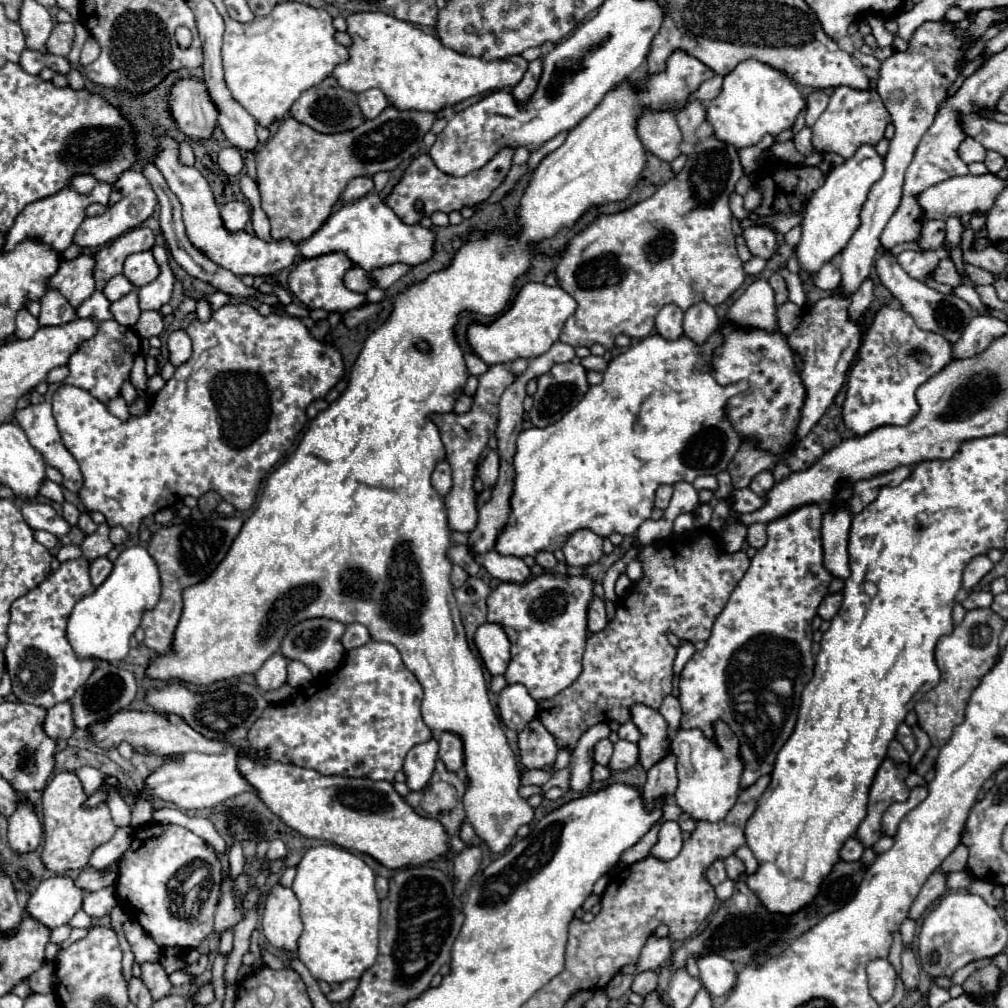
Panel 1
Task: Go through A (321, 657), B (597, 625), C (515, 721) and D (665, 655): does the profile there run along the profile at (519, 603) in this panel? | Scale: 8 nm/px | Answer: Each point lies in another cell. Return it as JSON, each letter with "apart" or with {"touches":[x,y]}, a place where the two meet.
{"A":"apart","B":{"touches":[586,615]},"C":{"touches":[526,689]},"D":{"touches":[576,678]}}

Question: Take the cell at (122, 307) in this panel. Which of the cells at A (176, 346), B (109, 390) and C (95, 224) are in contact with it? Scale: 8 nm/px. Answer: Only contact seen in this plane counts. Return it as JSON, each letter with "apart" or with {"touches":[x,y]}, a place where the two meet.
{"A":"apart","B":{"touches":[121,324]},"C":"apart"}

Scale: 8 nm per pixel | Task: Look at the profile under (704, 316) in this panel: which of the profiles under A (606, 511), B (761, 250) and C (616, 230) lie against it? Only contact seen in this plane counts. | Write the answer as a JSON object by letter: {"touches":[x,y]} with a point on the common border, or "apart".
{"A":{"touches":[704,340]},"B":"apart","C":{"touches":[698,302]}}

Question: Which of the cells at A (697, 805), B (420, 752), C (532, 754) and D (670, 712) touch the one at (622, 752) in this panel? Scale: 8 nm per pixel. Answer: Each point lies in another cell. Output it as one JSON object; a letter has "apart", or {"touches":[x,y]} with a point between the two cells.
{"A":"apart","B":"apart","C":"apart","D":"apart"}

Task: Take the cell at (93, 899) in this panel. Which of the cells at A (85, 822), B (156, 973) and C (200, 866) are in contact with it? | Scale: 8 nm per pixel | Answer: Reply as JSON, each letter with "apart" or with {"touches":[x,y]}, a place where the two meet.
{"A":"apart","B":"apart","C":{"touches":[116,895]}}

